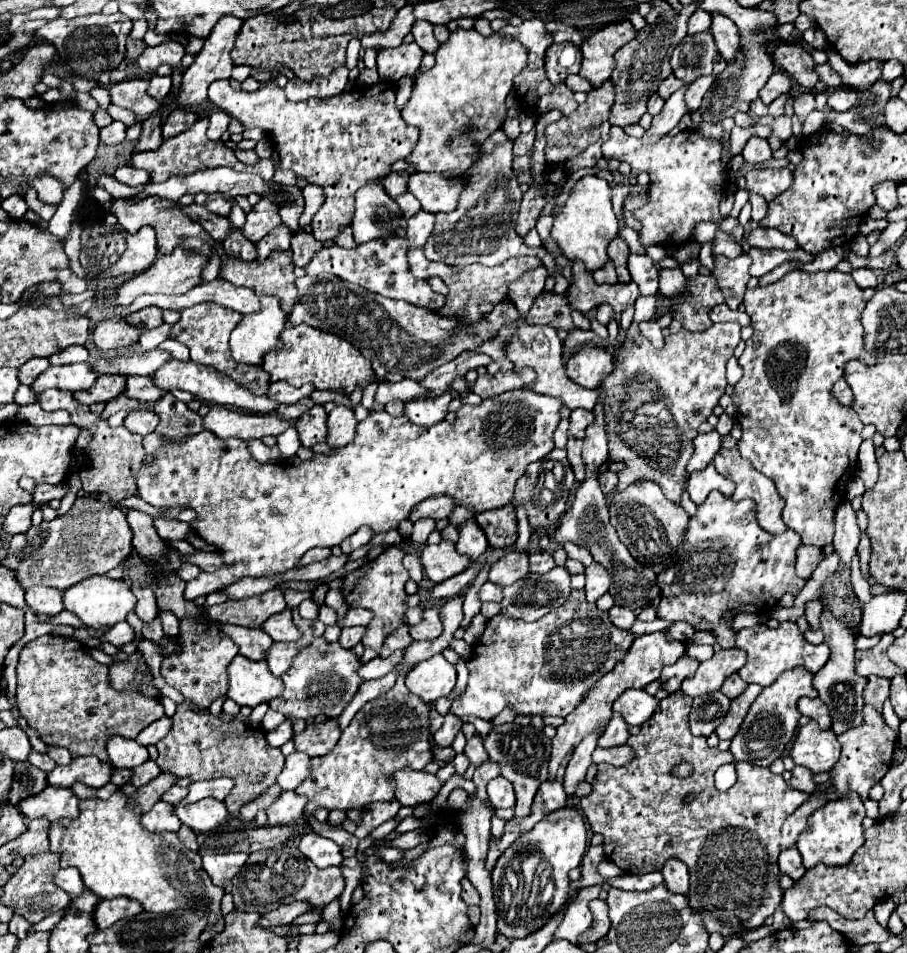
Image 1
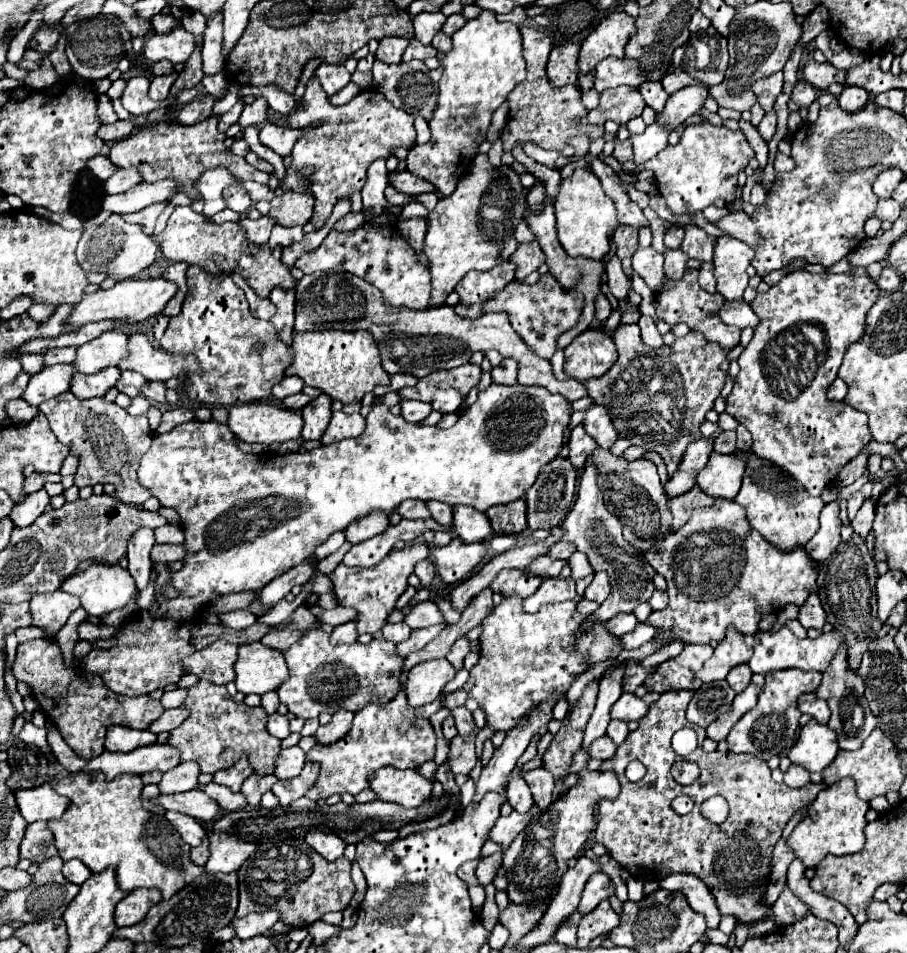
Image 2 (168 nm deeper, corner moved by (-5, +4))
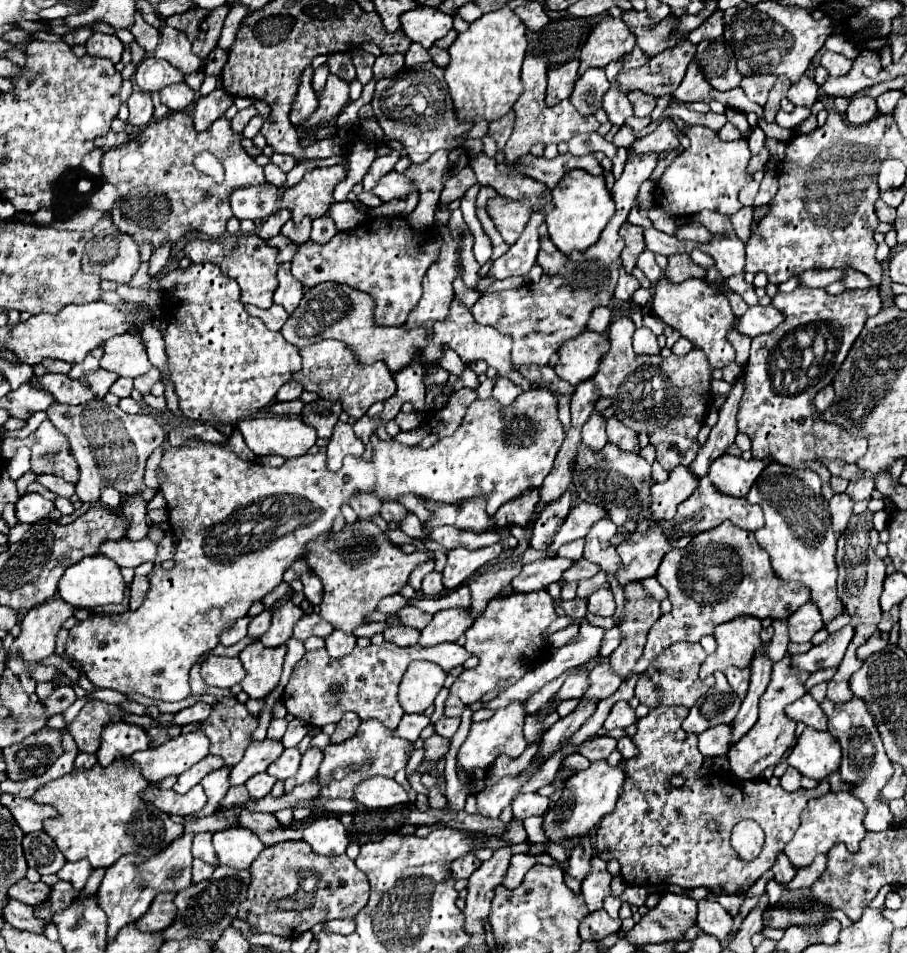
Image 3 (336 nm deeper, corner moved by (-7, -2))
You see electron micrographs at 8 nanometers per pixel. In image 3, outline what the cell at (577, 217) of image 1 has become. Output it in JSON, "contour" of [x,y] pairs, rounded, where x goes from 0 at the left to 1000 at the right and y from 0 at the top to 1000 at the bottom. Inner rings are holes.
{"contour":[[[628,178],[611,197],[609,197],[611,220],[602,227],[602,237],[606,243],[606,252],[620,267],[628,267],[631,262],[646,262],[659,254],[662,243],[668,233],[677,227],[677,210],[668,197],[666,185],[655,185],[644,178]]]}

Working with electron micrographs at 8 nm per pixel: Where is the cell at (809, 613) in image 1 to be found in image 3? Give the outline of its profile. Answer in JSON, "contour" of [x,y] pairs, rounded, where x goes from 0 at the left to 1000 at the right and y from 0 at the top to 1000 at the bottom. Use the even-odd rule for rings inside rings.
{"contour":[[[889,632],[869,648],[871,674],[891,674],[906,659],[908,653],[904,648],[904,640],[895,632]]]}

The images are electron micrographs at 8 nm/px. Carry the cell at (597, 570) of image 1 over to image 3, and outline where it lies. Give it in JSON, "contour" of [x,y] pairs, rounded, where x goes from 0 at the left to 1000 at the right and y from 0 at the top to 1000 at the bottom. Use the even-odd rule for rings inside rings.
{"contour":[[[657,619],[650,627],[648,627],[648,642],[657,644],[657,646],[675,646],[677,644],[677,627],[673,623],[673,619]]]}

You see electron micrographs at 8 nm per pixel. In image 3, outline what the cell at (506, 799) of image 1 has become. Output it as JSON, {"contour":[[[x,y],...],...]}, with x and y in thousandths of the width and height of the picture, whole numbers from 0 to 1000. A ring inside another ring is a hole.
{"contour":[[[591,831],[587,833],[573,833],[564,842],[567,848],[567,858],[578,860],[582,856],[598,856],[606,848],[606,839],[602,835],[595,835]]]}

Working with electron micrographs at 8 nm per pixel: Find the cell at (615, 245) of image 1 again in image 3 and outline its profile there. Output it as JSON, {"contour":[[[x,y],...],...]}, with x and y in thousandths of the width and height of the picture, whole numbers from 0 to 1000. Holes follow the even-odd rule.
{"contour":[[[688,233],[684,239],[684,248],[690,254],[690,258],[686,262],[686,277],[688,277],[690,285],[697,285],[701,279],[701,271],[710,262],[710,239]]]}

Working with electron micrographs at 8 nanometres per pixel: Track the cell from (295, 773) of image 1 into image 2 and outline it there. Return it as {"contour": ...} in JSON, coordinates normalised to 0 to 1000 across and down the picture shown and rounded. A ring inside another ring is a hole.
{"contour":[[[322,783],[322,785],[315,785],[309,789],[307,793],[307,800],[304,800],[304,816],[307,818],[320,818],[320,816],[326,816],[333,806],[335,806],[335,800],[337,800],[337,791],[331,783]]]}

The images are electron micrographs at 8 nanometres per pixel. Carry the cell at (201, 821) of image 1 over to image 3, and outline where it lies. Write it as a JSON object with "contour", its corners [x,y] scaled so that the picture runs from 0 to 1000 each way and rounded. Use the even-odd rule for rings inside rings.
{"contour":[[[163,823],[163,827],[157,831],[157,839],[170,844],[174,850],[183,854],[196,854],[196,856],[221,856],[227,833],[225,827],[218,823],[205,833],[196,833],[192,829],[176,829],[174,823]]]}

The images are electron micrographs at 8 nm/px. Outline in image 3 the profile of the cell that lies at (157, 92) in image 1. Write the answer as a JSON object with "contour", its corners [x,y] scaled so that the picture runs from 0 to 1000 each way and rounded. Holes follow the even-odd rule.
{"contour":[[[198,86],[198,88],[190,88],[190,90],[183,90],[181,94],[176,94],[176,105],[190,118],[198,118],[212,109],[214,97],[207,92],[207,88]]]}

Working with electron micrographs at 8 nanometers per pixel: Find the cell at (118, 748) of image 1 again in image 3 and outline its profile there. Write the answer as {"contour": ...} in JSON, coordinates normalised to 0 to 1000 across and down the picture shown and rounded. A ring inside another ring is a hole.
{"contour":[[[121,758],[112,766],[112,781],[106,789],[108,802],[121,804],[130,791],[143,793],[152,787],[161,787],[165,774],[154,762],[139,760],[139,758]]]}

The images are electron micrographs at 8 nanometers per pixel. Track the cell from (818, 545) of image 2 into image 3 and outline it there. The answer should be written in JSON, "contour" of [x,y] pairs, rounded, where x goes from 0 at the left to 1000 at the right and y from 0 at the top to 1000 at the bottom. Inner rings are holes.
{"contour":[[[922,518],[915,525],[915,539],[917,539],[917,552],[922,556],[922,560],[928,558],[928,554],[935,550],[937,541],[939,541],[939,533],[942,533],[942,525],[935,518]]]}

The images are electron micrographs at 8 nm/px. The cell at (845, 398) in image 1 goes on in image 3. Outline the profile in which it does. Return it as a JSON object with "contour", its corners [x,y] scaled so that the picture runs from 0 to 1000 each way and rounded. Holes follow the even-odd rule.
{"contour":[[[908,405],[902,413],[900,413],[900,418],[897,418],[897,426],[900,426],[900,430],[911,430],[911,428],[915,428],[917,426],[917,422],[920,422],[920,407],[917,405]]]}

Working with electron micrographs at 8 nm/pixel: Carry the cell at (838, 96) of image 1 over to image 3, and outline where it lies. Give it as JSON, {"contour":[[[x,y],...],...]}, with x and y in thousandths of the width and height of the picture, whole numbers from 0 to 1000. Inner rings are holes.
{"contour":[[[948,101],[948,103],[942,103],[942,105],[935,109],[935,115],[933,115],[931,124],[933,124],[935,130],[948,132],[948,130],[959,128],[966,120],[968,120],[966,105],[959,103],[959,101]]]}

